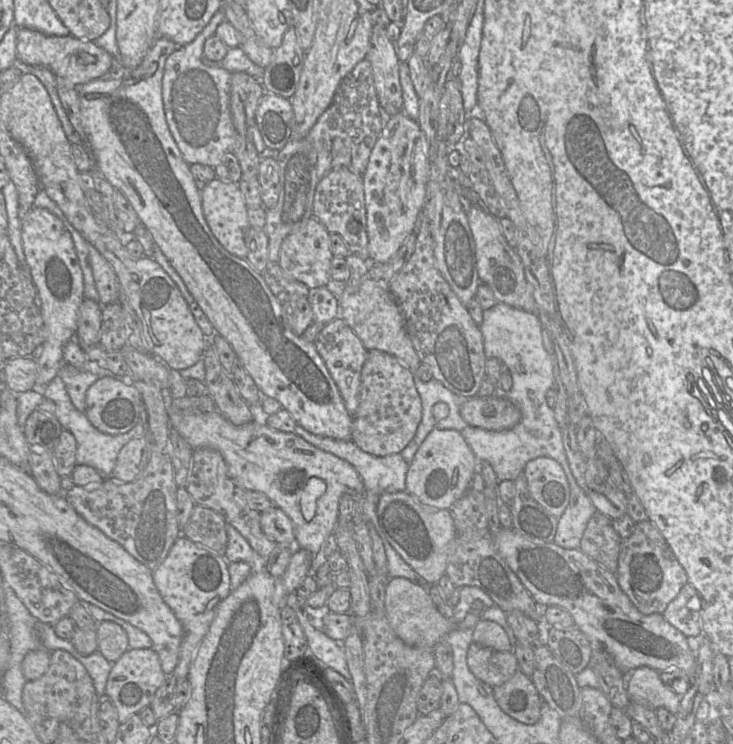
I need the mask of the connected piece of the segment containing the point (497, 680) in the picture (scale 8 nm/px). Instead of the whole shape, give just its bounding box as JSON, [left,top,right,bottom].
[467,642,518,686]

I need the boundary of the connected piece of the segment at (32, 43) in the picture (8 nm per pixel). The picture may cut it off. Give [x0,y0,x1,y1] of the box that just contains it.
[16,27,115,86]

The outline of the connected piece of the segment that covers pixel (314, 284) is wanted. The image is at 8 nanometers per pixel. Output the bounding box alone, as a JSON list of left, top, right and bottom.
[279,217,333,289]

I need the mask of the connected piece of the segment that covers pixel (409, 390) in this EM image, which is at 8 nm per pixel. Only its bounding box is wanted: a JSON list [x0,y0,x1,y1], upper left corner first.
[351,350,422,456]

